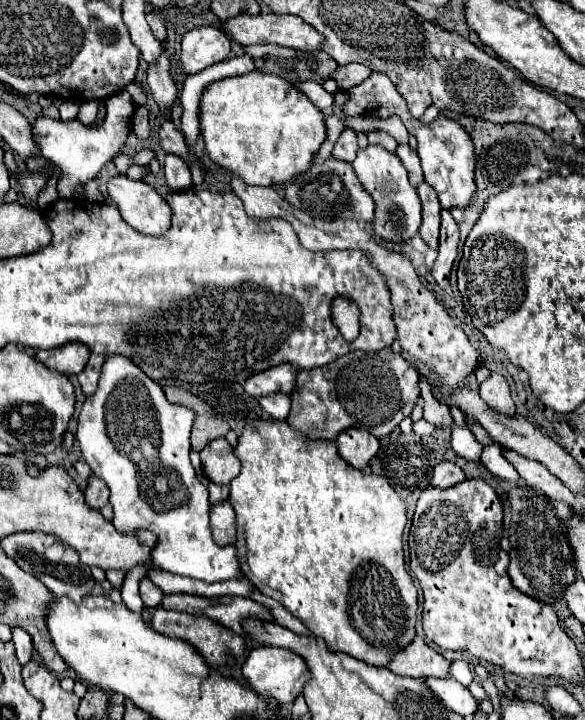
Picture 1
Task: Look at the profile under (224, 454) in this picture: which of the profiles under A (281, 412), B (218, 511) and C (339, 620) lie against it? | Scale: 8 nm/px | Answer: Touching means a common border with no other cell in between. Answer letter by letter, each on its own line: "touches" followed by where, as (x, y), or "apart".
A: apart
B: apart
C: touches (239, 462)

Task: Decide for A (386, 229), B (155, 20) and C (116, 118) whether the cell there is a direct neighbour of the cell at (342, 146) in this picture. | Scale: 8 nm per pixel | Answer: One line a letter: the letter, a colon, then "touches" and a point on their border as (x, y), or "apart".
A: touches (355, 155)
B: apart
C: apart

